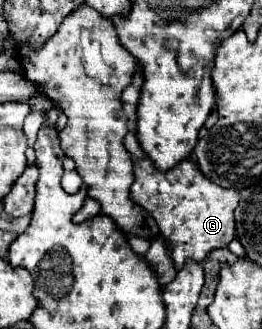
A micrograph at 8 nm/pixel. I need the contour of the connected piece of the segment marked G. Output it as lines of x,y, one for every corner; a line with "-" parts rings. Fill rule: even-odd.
138,66
136,76
132,78
130,86
122,94
124,114
128,118
128,134
124,138
124,148
130,152
134,162
134,184
130,188
130,196
134,202
138,202
154,216
160,234
168,240
174,266
176,270
180,270
186,258
202,262
210,250
226,248
230,244
230,240
234,238
234,210
238,206
240,194
234,188
222,188
216,186
212,180
204,178
196,162
190,158
178,162
168,172
162,172
154,166
154,162
142,152
140,142
136,138
136,124
138,124
136,110
138,110
142,84
144,84
144,74
142,68

